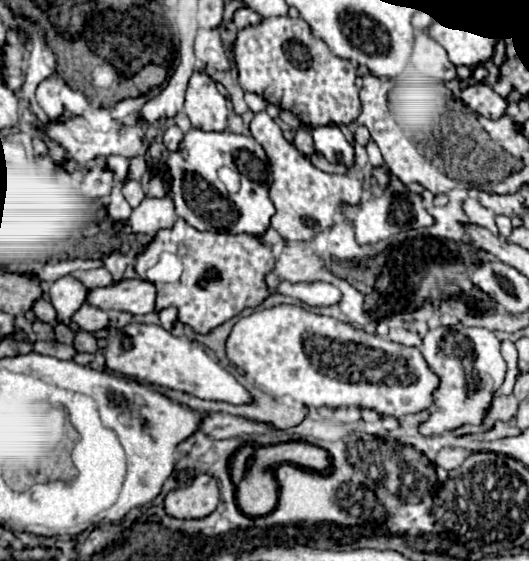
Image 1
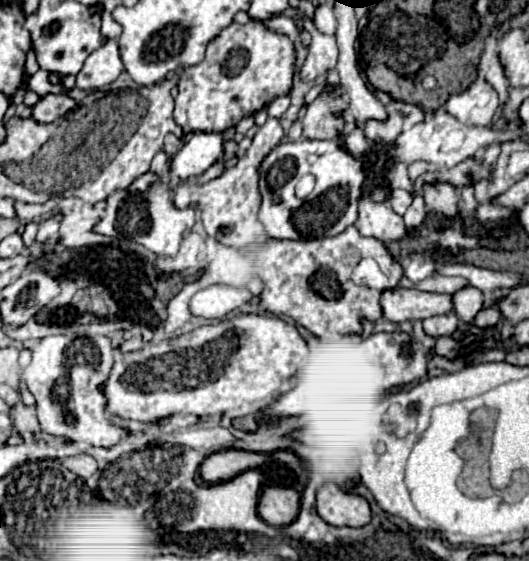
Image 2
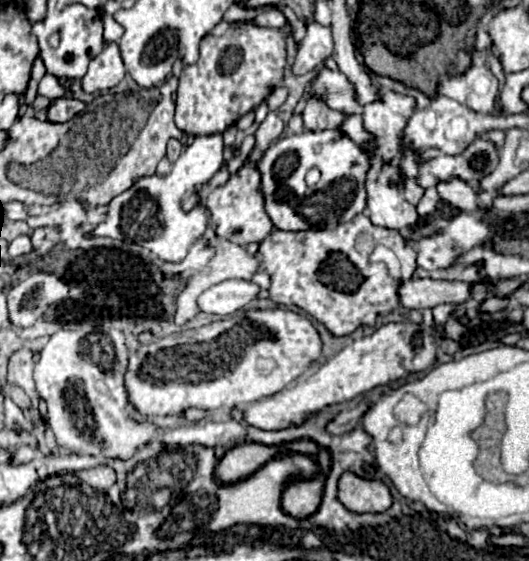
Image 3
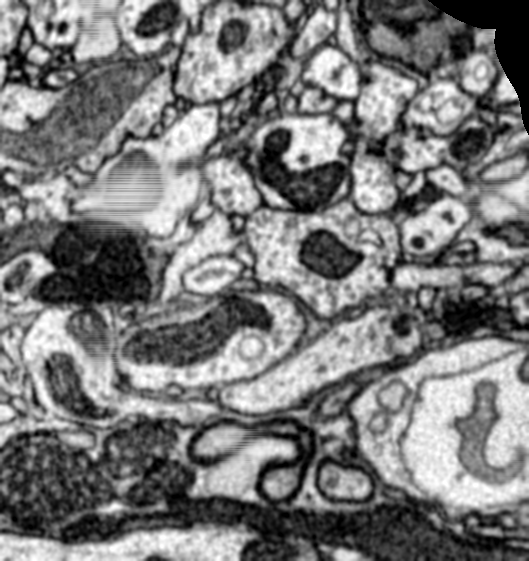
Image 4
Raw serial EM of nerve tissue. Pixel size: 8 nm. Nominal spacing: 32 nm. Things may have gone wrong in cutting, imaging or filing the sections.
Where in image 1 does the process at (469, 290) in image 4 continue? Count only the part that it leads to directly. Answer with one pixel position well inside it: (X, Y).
(42, 310)

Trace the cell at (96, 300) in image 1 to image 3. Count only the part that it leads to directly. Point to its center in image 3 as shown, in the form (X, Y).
(416, 293)

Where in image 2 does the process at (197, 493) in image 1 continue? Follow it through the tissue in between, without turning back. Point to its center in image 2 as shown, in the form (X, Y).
(339, 508)

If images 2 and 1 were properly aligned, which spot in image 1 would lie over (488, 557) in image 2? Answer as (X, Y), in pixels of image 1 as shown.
(45, 551)

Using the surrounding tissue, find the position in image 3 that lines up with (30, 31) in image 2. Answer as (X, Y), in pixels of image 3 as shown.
(38, 35)

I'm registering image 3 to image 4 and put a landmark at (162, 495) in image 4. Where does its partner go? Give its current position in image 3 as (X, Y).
(186, 528)

